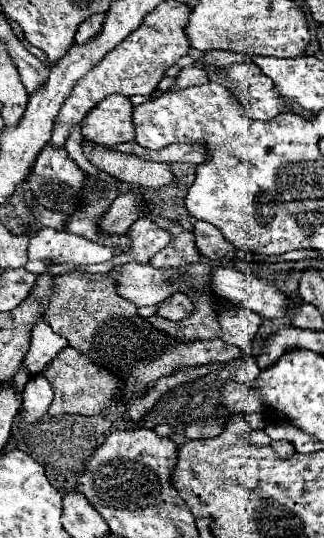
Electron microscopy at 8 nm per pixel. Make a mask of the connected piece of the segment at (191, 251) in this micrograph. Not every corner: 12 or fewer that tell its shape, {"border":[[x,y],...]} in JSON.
{"border":[[152,219],[172,233],[174,241],[152,257],[154,267],[200,263],[192,231],[176,223]]}

